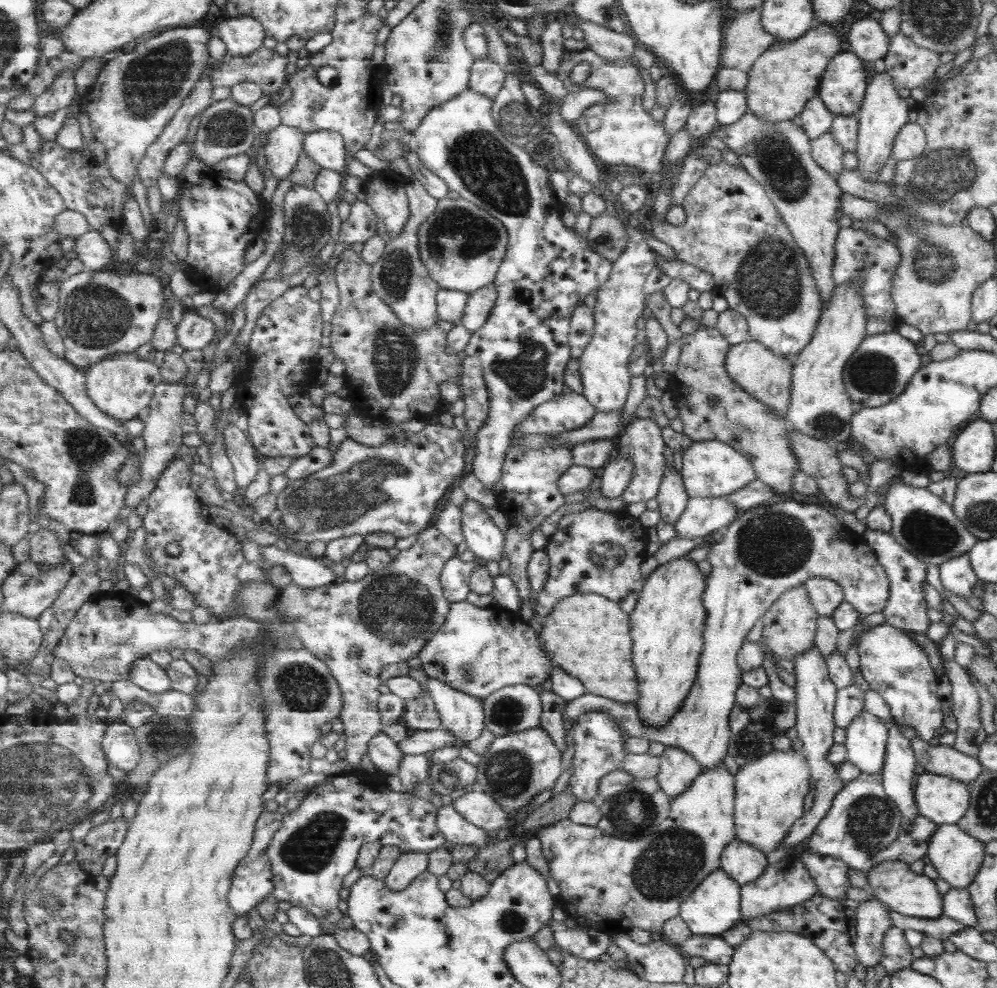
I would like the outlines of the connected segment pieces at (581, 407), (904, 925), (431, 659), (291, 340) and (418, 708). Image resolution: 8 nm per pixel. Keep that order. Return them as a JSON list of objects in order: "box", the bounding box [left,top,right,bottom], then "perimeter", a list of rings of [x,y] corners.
[{"box":[517,392,599,434],"perimeter":[[[578,392],[560,394],[555,400],[540,405],[534,414],[530,415],[523,423],[520,423],[517,430],[522,434],[544,434],[562,433],[570,430],[585,427],[599,412],[599,408],[592,404],[590,400]]]},{"box":[888,909,966,941],"perimeter":[[[888,909],[888,916],[892,920],[892,927],[900,928],[903,932],[906,930],[916,930],[922,932],[925,936],[944,941],[949,939],[952,934],[960,931],[966,931],[966,926],[944,916],[943,914],[936,919],[927,919],[917,916],[904,916]]]},{"box":[421,602,555,700],"perimeter":[[[456,602],[453,604],[449,619],[442,630],[436,632],[434,638],[421,652],[421,667],[429,678],[446,681],[446,683],[483,700],[501,691],[504,687],[517,684],[528,684],[542,692],[544,682],[548,678],[552,678],[555,665],[551,656],[542,650],[540,635],[524,621],[518,611],[503,608],[495,603],[482,608],[472,602]]]},{"box":[242,285,324,460],"perimeter":[[[303,285],[290,287],[283,295],[272,301],[259,317],[257,327],[249,344],[250,374],[242,374],[242,386],[248,390],[248,398],[242,400],[242,408],[249,416],[249,437],[263,458],[289,457],[294,460],[313,454],[317,447],[314,440],[311,423],[304,422],[292,404],[292,396],[308,393],[309,389],[316,386],[313,372],[318,367],[318,354],[324,348],[324,322],[322,301],[315,302],[308,294],[308,288]]]},{"box":[403,692,443,732],"perimeter":[[[426,692],[420,698],[406,700],[406,714],[403,722],[412,732],[436,730],[443,727],[443,720],[435,698],[429,692]]]}]

